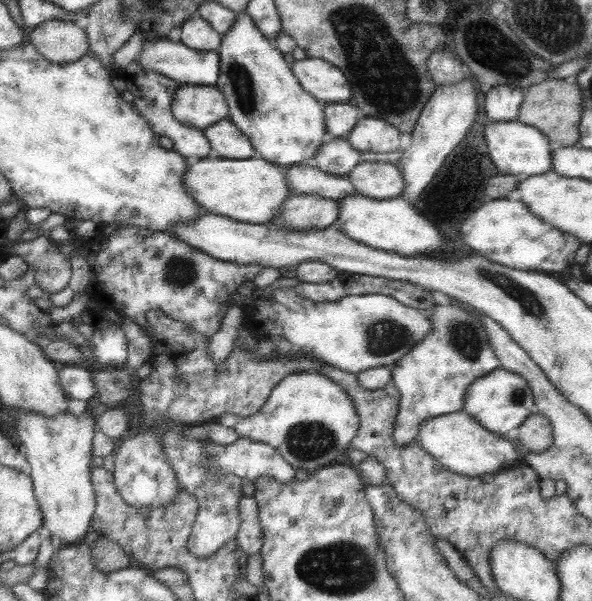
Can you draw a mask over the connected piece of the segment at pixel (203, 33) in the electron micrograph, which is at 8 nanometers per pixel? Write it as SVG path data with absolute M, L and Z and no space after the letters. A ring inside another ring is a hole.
M193 16L181 26L181 44L199 51L218 50L222 36L200 16Z

